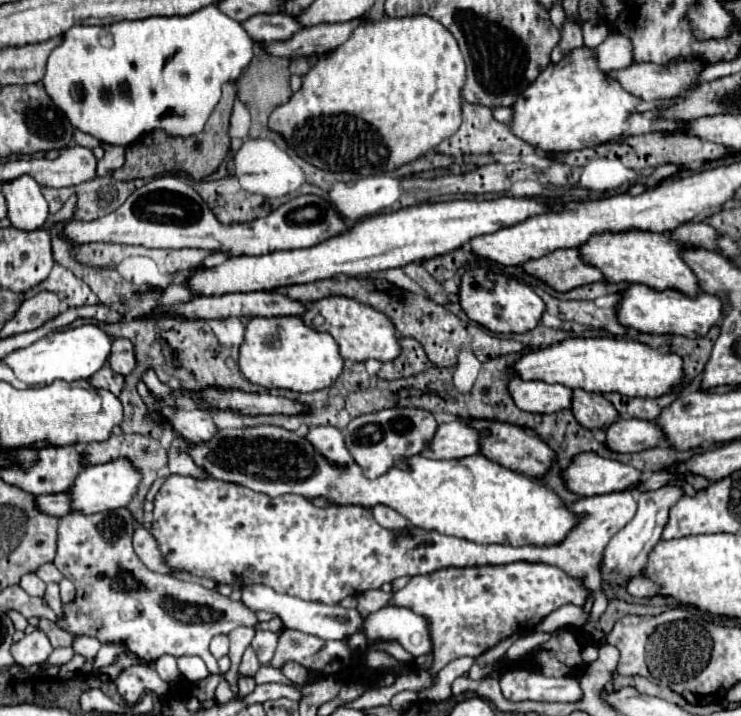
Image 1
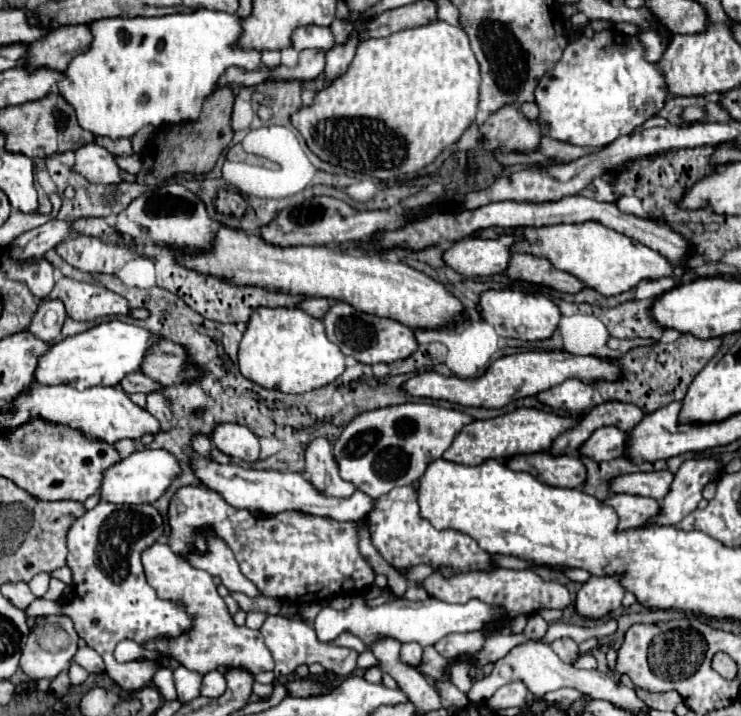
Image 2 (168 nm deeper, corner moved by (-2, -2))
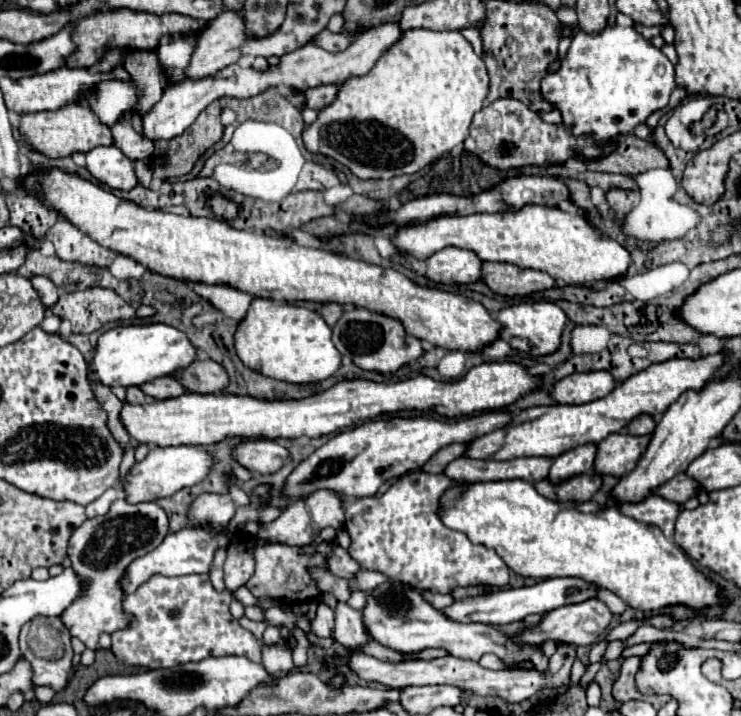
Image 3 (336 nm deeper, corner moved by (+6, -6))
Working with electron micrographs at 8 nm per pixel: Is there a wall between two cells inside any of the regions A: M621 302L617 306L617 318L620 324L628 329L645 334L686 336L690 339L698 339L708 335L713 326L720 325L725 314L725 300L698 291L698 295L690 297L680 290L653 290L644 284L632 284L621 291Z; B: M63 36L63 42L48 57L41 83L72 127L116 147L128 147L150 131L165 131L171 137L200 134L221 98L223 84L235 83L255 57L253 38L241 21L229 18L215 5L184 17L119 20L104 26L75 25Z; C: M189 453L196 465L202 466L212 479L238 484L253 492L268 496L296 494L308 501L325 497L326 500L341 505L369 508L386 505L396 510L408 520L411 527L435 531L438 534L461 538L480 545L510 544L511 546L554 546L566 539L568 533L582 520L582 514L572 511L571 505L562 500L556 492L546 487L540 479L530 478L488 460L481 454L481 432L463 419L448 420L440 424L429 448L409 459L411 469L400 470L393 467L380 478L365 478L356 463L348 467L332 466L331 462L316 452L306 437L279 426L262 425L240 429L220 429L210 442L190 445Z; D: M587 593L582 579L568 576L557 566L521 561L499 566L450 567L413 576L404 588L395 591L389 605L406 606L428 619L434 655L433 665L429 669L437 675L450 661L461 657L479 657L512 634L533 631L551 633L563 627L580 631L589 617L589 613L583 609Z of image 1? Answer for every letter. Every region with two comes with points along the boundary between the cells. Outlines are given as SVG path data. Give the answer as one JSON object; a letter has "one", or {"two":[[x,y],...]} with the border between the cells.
{"A":"one","B":"one","C":{"two":[[480,453],[451,459],[436,459],[420,455]]},"D":{"two":[[582,607],[572,604],[561,605],[550,612],[535,627],[535,630]]}}

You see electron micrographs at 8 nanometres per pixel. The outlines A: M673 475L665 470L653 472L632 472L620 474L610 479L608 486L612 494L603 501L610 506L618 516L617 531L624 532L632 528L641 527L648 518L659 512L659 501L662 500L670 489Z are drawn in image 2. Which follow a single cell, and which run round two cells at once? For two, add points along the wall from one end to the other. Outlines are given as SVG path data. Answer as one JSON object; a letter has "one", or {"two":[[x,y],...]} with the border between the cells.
{"A":{"two":[[612,494],[623,492],[644,495],[653,497],[658,501]]}}

